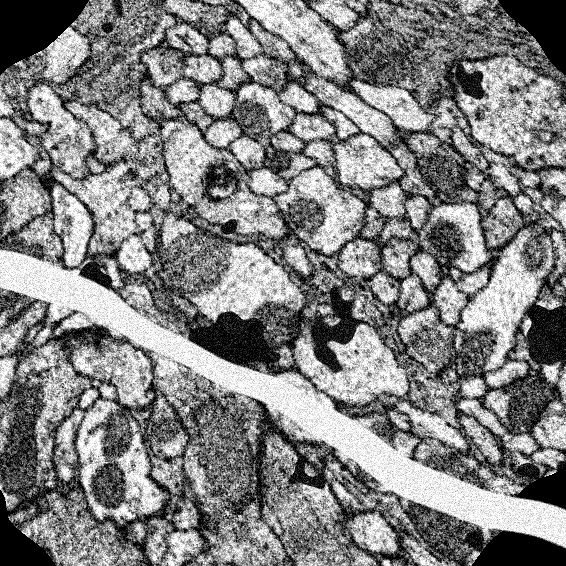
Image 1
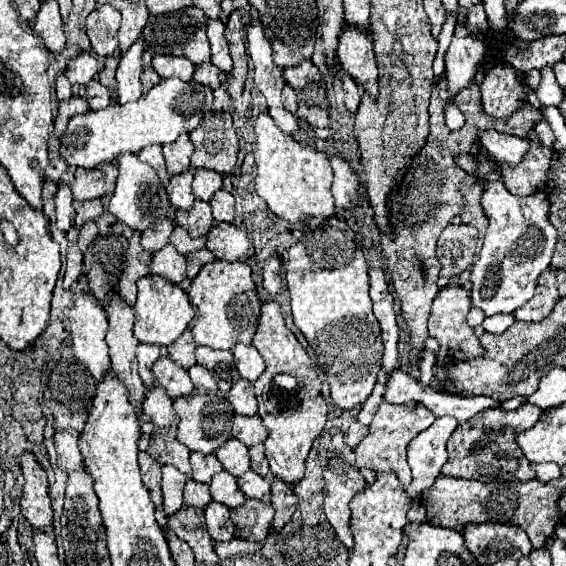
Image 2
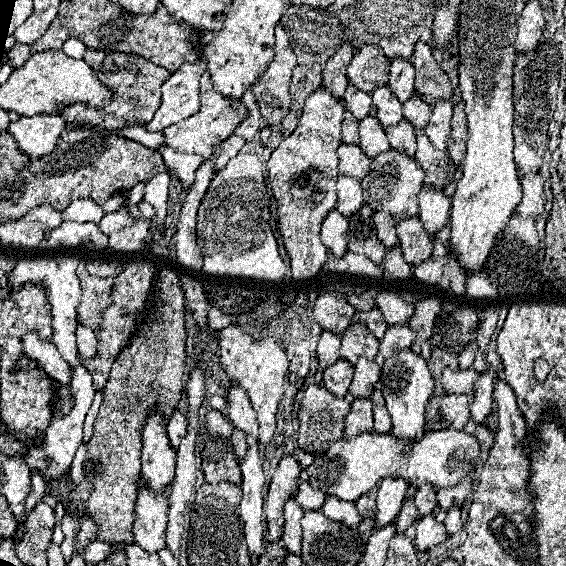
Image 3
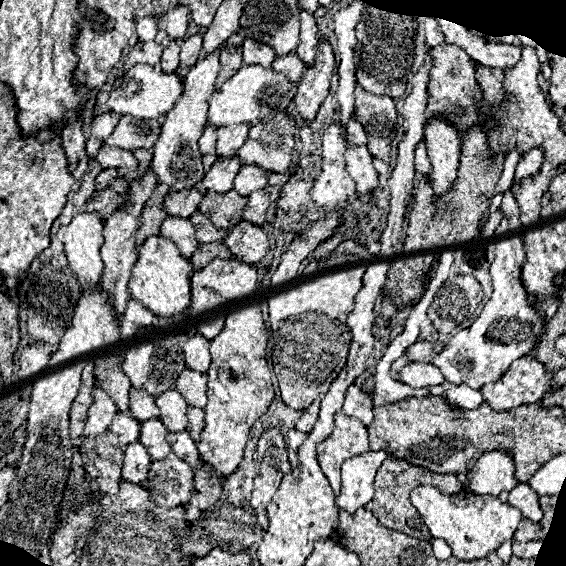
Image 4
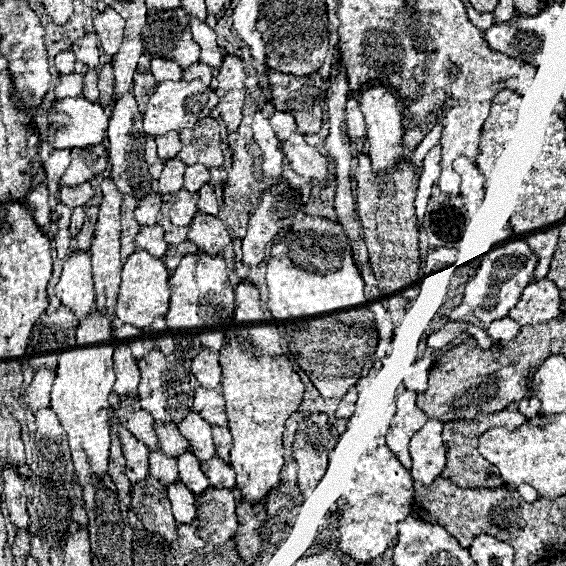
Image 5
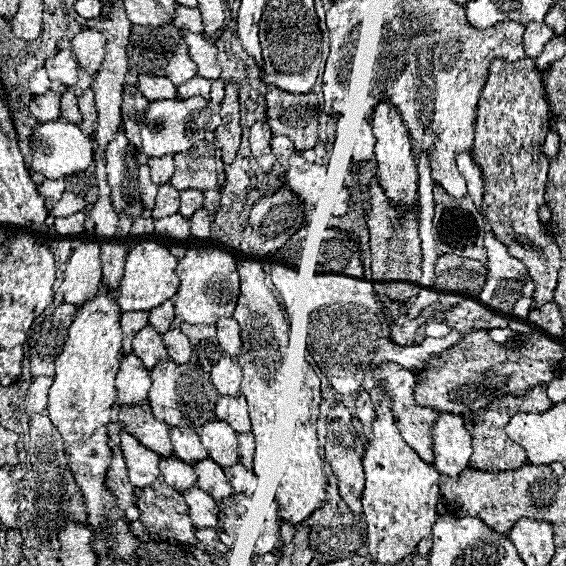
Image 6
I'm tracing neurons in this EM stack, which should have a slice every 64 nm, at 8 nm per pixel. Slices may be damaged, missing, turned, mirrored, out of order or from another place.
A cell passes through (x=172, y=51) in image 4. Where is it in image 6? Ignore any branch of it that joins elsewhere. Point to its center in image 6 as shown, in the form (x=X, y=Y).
(x=71, y=110)

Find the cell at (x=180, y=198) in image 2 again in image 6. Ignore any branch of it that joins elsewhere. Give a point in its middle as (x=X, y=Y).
(x=168, y=199)

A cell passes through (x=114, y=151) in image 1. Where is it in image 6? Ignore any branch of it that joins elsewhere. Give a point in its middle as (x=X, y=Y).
(x=344, y=444)

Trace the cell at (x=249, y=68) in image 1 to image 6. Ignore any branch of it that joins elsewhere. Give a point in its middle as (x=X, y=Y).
(x=152, y=433)

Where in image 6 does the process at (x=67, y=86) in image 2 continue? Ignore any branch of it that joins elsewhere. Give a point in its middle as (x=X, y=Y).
(x=40, y=84)

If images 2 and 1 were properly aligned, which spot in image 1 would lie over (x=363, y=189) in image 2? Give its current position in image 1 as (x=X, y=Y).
(x=274, y=420)

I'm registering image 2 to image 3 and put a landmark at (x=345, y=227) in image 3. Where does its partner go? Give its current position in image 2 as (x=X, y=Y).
(x=238, y=369)

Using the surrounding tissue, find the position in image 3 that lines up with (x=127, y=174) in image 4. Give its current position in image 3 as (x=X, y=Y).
(x=449, y=365)

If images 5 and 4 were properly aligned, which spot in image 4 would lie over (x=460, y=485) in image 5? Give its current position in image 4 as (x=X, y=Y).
(x=383, y=522)

